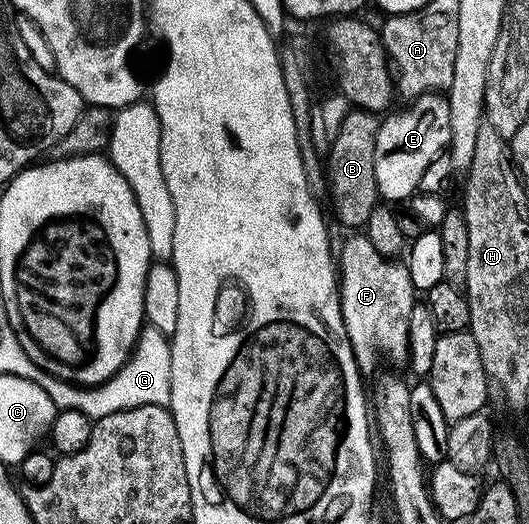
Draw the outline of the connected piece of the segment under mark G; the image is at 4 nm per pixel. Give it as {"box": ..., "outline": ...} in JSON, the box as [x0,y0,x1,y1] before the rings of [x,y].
{"box":[36,328,172,419],"outline":[[[143,328],[138,335],[138,342],[130,358],[120,367],[120,371],[103,385],[83,387],[54,377],[51,373],[39,372],[36,380],[39,387],[52,399],[55,410],[71,409],[80,411],[92,419],[112,415],[116,411],[124,411],[141,405],[170,404],[170,372],[172,371],[172,355],[170,354],[170,337],[159,329]]]}

